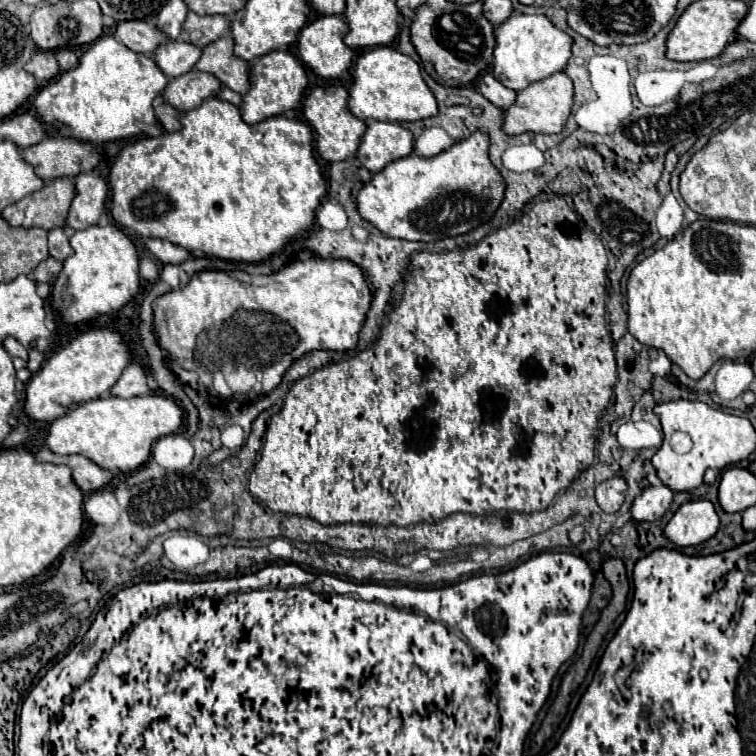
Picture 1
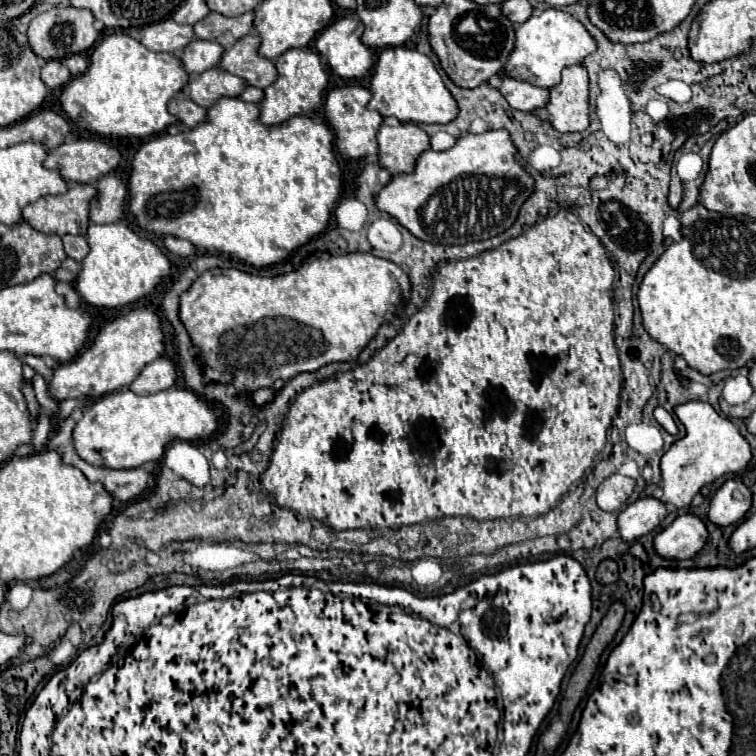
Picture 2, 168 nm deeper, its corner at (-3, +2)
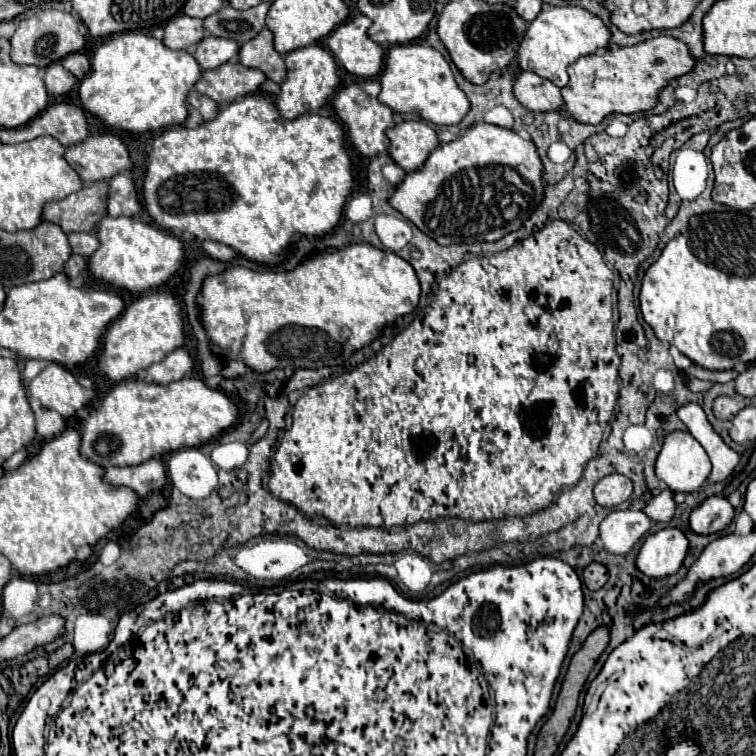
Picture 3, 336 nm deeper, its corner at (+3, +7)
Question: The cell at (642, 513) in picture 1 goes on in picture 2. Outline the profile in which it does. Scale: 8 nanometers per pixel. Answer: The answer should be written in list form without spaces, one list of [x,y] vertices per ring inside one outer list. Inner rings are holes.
[[[640,498],[618,516],[618,532],[624,542],[636,542],[666,518],[666,506],[656,498]]]

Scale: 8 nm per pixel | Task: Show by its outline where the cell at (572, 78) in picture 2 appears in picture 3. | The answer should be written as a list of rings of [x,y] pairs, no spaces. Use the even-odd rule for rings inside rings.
[[[660,35],[632,47],[606,49],[584,55],[568,67],[568,85],[560,89],[564,107],[562,111],[578,123],[600,123],[610,113],[640,113],[656,105],[658,91],[674,77],[688,73],[694,67],[682,41]]]

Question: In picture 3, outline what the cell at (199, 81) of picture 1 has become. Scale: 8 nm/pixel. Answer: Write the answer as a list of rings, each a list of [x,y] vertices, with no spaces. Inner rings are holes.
[[[228,61],[216,69],[202,71],[202,77],[196,81],[196,91],[210,97],[218,105],[232,103],[238,97],[254,93],[266,75],[258,69],[248,69],[236,61]]]

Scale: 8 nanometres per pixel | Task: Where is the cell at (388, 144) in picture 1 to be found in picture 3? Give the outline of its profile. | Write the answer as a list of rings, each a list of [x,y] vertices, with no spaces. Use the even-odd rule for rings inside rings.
[[[402,121],[386,131],[390,145],[390,157],[406,173],[416,171],[424,165],[426,157],[436,149],[438,137],[432,127],[422,121]]]

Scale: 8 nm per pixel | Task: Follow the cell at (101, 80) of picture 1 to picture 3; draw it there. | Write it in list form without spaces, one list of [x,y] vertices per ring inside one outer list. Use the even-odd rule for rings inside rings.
[[[114,33],[104,41],[92,55],[92,67],[90,73],[80,79],[78,83],[78,97],[84,109],[92,115],[96,115],[104,125],[112,129],[126,129],[126,131],[156,131],[162,127],[182,125],[188,117],[188,105],[186,95],[190,87],[200,79],[200,67],[192,53],[188,51],[174,51],[162,45],[162,41],[142,35],[142,33]]]

